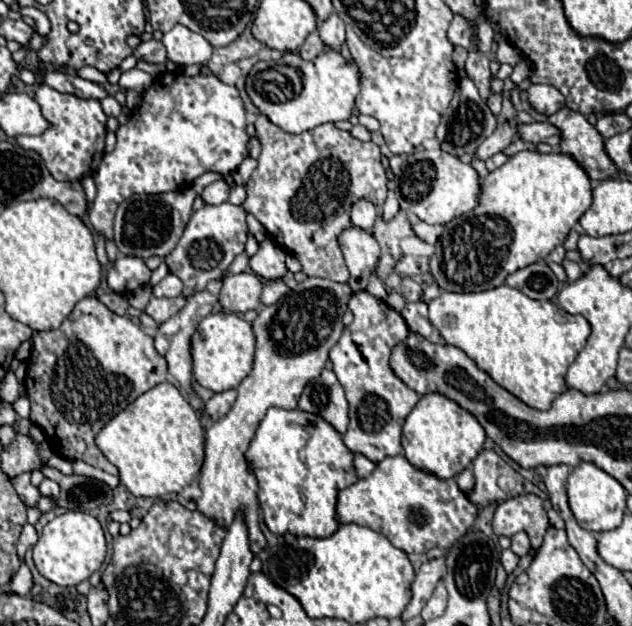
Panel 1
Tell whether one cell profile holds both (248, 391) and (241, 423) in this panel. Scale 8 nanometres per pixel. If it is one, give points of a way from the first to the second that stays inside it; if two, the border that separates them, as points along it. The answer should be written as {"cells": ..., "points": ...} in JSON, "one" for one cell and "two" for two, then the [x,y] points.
{"cells":"one","points":[[240,422]]}

